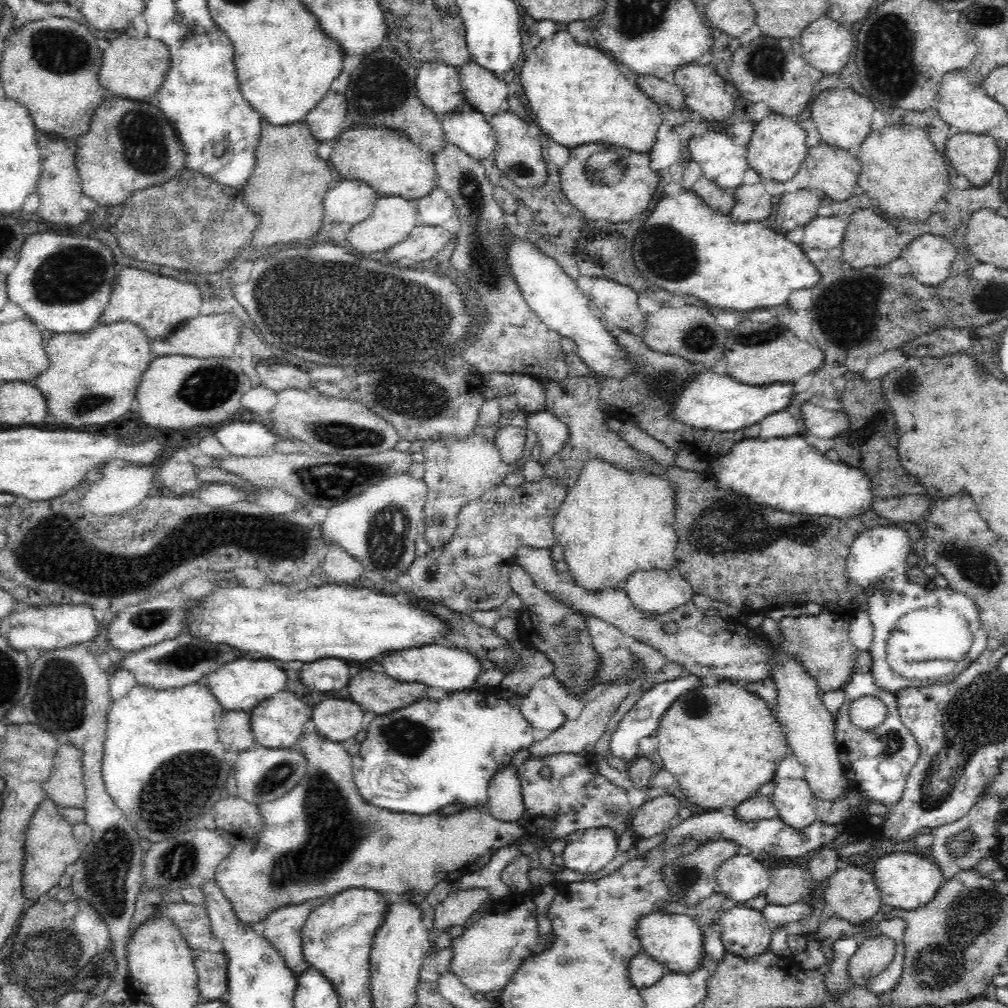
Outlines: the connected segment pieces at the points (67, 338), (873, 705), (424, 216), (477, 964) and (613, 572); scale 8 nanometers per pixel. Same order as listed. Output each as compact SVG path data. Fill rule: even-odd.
M130 321L98 324L85 333L55 333L44 348L47 368L32 384L46 400L52 422L66 424L62 428L108 424L124 416L132 408L138 382L154 358L150 356L150 338Z
M860 697L850 704L850 721L860 730L872 730L887 717L887 706L874 697Z
M438 186L434 187L430 194L416 202L418 205L418 224L440 226L456 213L455 201Z
M526 894L520 898L520 902L510 900L502 902L502 906L496 906L494 912L485 913L482 918L467 928L462 936L453 940L452 959L450 969L462 984L465 984L473 993L481 992L483 995L492 990L502 990L522 964L525 958L544 950L552 944L552 933L540 935L537 930L537 907L532 898ZM502 906L510 906L510 910L502 910Z
M604 459L587 460L587 464L582 468L578 476L578 480L574 486L571 487L558 506L556 514L554 514L554 535L558 543L564 548L564 562L568 564L569 574L573 575L574 582L578 586L585 587L586 590L600 590L604 586L623 586L628 576L636 570L654 570L655 567L660 570L670 570L674 567L674 546L678 544L677 532L674 531L674 517L676 514L675 509L675 494L677 492L676 486L673 486L669 479L664 476L656 476L652 472L646 470L625 470L625 468L614 467L614 464L606 462Z

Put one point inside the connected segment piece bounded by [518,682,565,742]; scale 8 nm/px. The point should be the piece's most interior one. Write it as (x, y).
(537, 707)

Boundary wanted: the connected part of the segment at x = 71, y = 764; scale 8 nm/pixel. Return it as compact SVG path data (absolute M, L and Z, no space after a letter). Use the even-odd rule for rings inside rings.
M73 744L59 745L53 758L53 769L43 784L47 797L62 808L83 808L83 752Z

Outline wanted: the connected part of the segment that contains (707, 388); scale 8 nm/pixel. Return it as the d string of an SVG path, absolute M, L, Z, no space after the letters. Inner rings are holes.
M712 370L699 372L696 377L692 377L680 392L678 400L674 402L674 408L670 410L670 415L674 420L686 424L694 429L709 429L714 432L735 432L745 427L752 427L759 424L768 414L785 411L790 405L794 394L794 382L774 382L767 386L750 386L746 383L735 381L727 374L714 373Z

